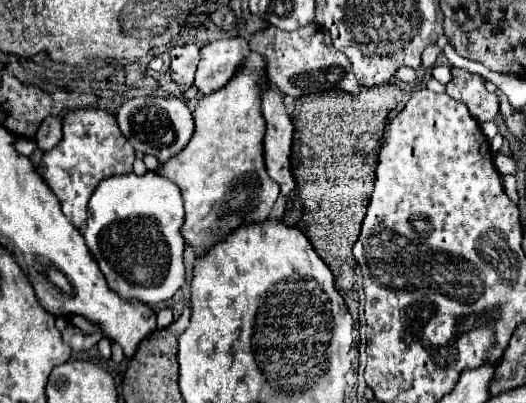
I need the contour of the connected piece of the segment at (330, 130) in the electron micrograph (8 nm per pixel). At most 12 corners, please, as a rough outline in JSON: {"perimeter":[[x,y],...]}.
{"perimeter":[[396,84],[296,98],[282,222],[346,296]]}

